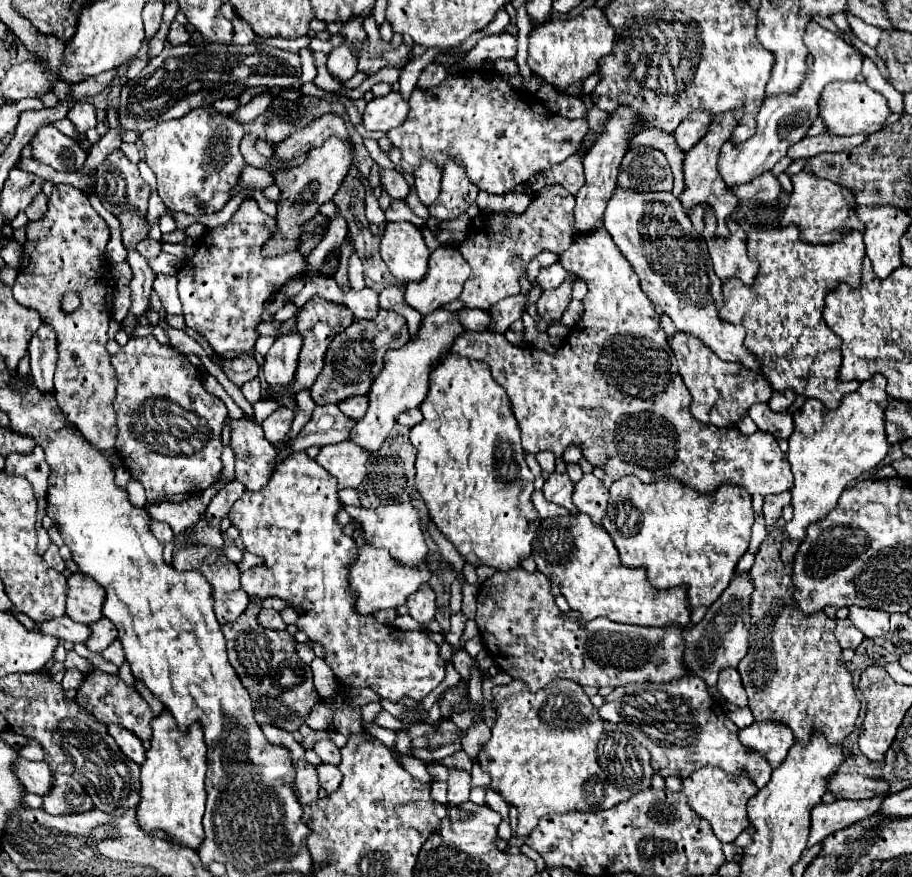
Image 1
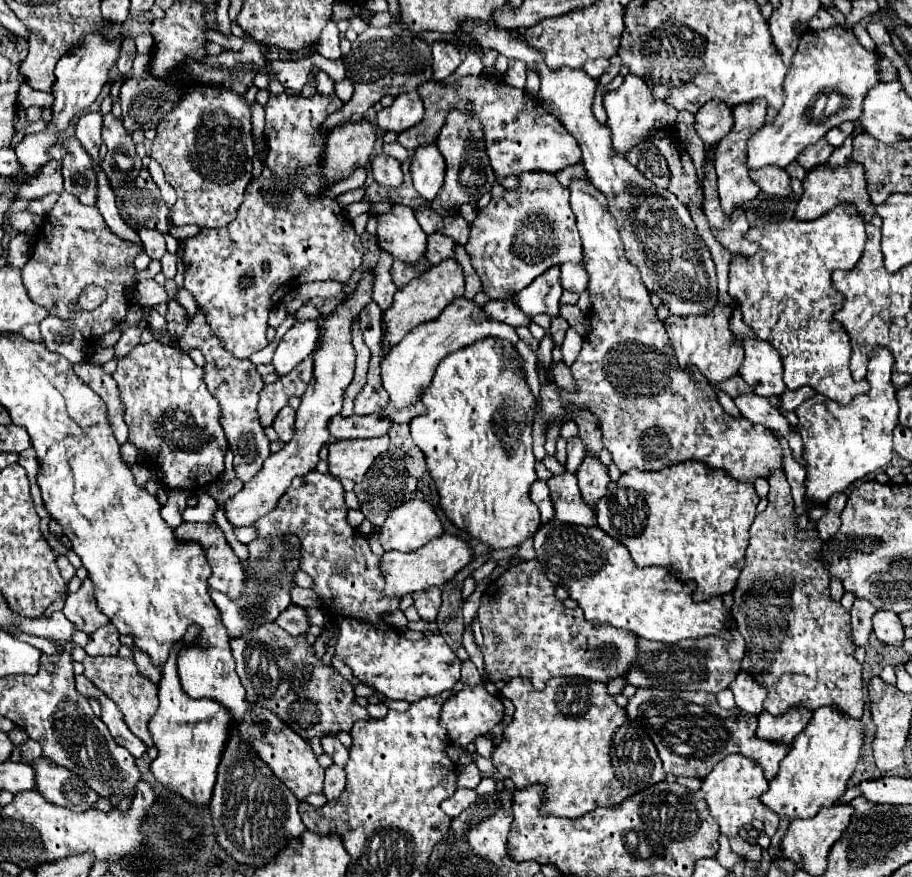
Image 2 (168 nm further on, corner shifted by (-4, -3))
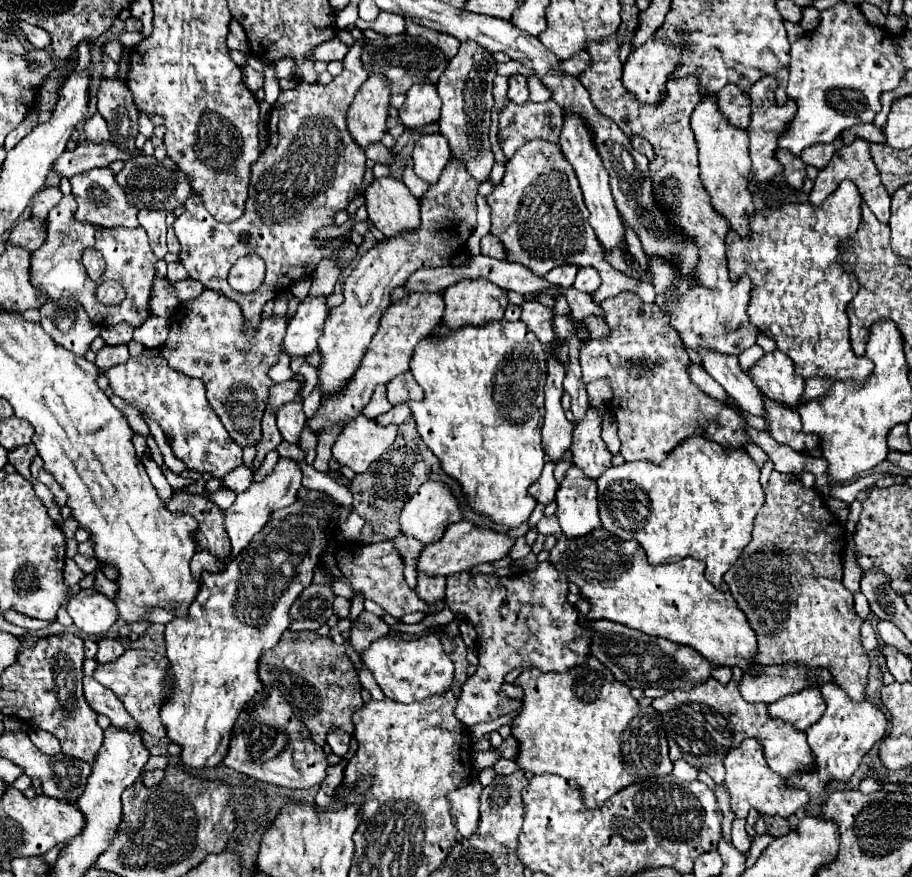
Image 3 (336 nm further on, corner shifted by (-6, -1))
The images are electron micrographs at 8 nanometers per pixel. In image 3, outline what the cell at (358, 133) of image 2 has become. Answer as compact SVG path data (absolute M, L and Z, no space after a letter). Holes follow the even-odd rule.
M378 74L370 76L356 92L356 98L350 104L346 116L346 126L350 136L362 150L366 150L374 142L380 142L380 138L384 136L390 106L388 98L388 86Z

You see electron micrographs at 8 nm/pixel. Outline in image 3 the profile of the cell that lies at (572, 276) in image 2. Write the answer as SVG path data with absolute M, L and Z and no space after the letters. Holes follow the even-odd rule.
M580 268L580 270L578 270L574 288L592 294L592 292L596 292L598 286L600 286L600 276L598 276L596 268Z

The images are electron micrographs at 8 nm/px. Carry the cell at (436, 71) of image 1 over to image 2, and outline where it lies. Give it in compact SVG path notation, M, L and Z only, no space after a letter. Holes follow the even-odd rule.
M434 42L432 44L432 52L434 52L434 80L444 80L446 76L450 76L462 62L462 54L452 46L452 44L444 44L444 42Z

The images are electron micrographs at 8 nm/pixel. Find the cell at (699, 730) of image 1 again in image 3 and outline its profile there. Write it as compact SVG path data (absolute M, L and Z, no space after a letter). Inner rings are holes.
M734 668L732 672L734 678L728 686L722 686L718 680L708 680L708 684L696 686L688 692L674 690L664 694L662 698L652 700L652 708L660 714L666 730L670 760L686 760L690 766L706 772L716 784L720 784L724 780L722 758L742 740L756 738L764 748L764 756L772 772L788 778L792 772L808 768L808 764L812 764L812 752L808 748L804 732L780 720L768 720L766 704L744 702L736 688L742 670Z

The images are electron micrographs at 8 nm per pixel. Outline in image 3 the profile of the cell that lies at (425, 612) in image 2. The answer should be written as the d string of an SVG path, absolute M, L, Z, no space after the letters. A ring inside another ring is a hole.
M418 576L418 586L416 594L426 602L426 604L436 604L444 600L444 590L446 590L446 578L442 576Z

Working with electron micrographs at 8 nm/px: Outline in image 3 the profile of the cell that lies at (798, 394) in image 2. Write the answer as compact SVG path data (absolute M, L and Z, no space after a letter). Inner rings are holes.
M812 378L804 384L804 394L802 394L802 400L800 402L808 402L808 400L814 400L818 396L822 396L830 386L832 386L834 380L824 380L824 378Z

